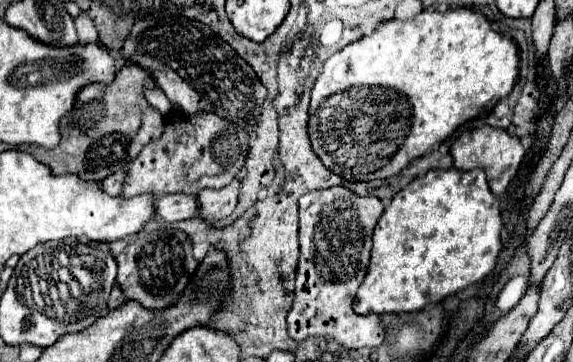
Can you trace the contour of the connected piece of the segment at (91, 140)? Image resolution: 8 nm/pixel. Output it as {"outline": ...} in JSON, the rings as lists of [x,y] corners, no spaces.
{"outline":[[[136,63],[124,65],[114,83],[90,85],[78,93],[72,117],[62,119],[62,141],[58,147],[54,147],[54,151],[28,143],[18,145],[16,149],[28,151],[36,161],[48,165],[54,175],[76,173],[86,181],[102,181],[108,175],[122,171],[148,143],[162,137],[164,117],[148,103],[144,95],[144,91],[154,85],[154,75],[148,69],[138,67]]]}

